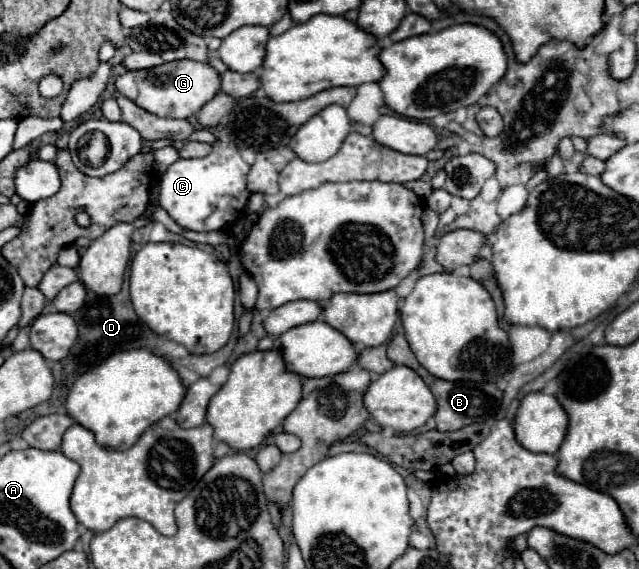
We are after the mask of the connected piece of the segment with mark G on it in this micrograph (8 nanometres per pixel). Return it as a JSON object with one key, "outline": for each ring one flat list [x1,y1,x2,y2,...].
{"outline":[[177,60,155,66,151,70,125,72,115,80,115,86,123,96,127,96,129,100,133,100,151,114,167,118,189,118,197,114,221,90,221,76,207,62]]}

